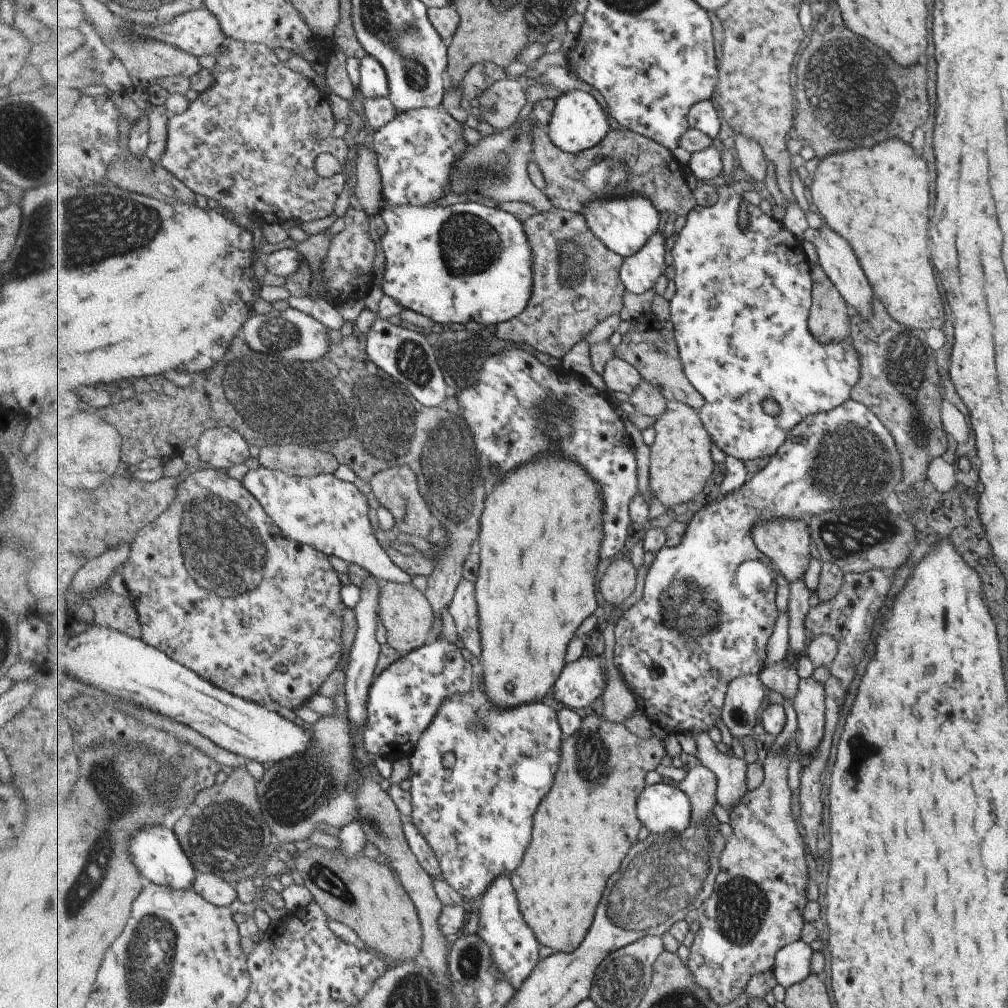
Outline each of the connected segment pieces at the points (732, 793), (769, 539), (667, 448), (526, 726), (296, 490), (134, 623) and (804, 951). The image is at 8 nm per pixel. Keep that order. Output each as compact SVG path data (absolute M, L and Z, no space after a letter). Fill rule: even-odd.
M707 731L696 734L697 756L718 778L718 803L731 812L747 794L747 762L737 756L719 752Z
M777 519L765 521L754 526L754 539L759 547L773 562L780 574L791 584L803 579L809 560L814 555L809 521L804 519Z
M670 401L666 412L656 419L653 426L656 430L656 441L651 447L650 453L649 484L657 499L667 507L667 512L669 512L675 504L695 500L703 492L703 488L707 486L707 482L715 470L712 452L714 439L711 438L710 431L703 424L699 410L681 401Z
M478 671L475 673L474 690L468 695L453 693L450 697L447 697L435 715L434 721L421 735L419 744L416 746L413 754L409 756L412 766L410 776L412 783L410 788L413 808L411 812L412 822L422 832L427 842L430 842L430 845L439 857L442 873L446 881L455 890L466 896L465 901L471 902L475 896L483 896L495 878L505 873L511 876L512 872L522 864L525 850L527 850L527 846L531 842L531 836L533 836L533 816L535 816L541 800L549 794L549 790L553 786L553 780L555 780L555 774L559 772L561 744L563 744L564 739L565 734L562 731L557 710L553 710L549 704L540 701L525 703L516 707L498 707L488 695L484 687L484 676ZM446 751L452 751L456 756L456 765L450 769L443 768L443 762L441 762Z
M260 466L248 470L241 480L254 494L267 514L289 539L314 546L327 556L337 556L366 568L380 582L411 583L411 575L403 570L386 552L375 536L376 528L369 518L367 496L352 482L344 482L334 475L296 477L279 469Z
M111 593L99 595L92 599L90 606L95 612L95 624L118 630L135 638L142 638L140 616L130 596L124 597Z
M803 941L784 946L778 952L774 973L785 989L803 982L812 975L813 948Z

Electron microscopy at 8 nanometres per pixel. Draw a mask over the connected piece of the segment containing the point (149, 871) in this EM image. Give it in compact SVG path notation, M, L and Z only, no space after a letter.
M163 825L146 827L131 839L130 853L146 882L151 881L182 891L194 888L194 882L199 872L188 857L186 850L183 850L182 842L174 829L167 829Z

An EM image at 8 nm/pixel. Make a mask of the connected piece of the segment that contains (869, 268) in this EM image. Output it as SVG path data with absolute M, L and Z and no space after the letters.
M898 138L884 140L873 148L853 148L853 150L843 149L839 152L827 153L823 158L819 158L815 167L814 178L810 184L810 196L812 202L821 214L821 220L833 230L839 230L839 234L843 234L843 238L847 238L847 242L851 242L851 246L855 246L855 254L859 254L858 262L861 264L862 270L865 272L866 278L869 280L870 286L873 288L874 298L879 299L885 307L887 314L891 315L899 324L908 326L908 329L927 330L927 328L941 328L943 326L943 306L941 306L941 298L937 292L937 284L933 278L933 268L929 264L929 252L927 252L927 226L929 226L929 188L927 188L927 164L917 158L913 154L913 150L909 148L909 144L903 144Z

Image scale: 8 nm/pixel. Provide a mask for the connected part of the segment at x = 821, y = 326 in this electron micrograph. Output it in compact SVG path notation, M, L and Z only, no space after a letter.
M818 264L812 267L812 278L810 331L819 343L839 344L849 334L850 320L847 320L844 298Z

